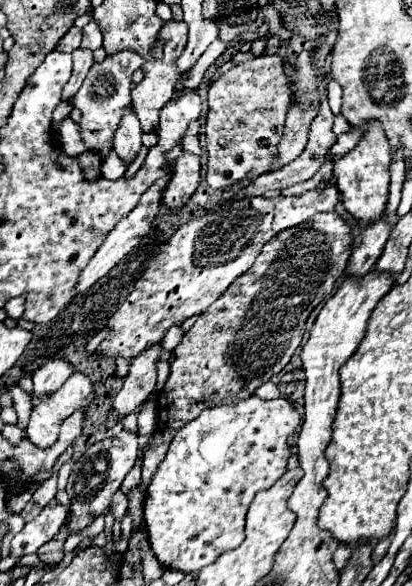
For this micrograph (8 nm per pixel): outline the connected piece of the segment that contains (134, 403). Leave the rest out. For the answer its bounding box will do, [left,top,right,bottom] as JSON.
[107,346,161,428]

